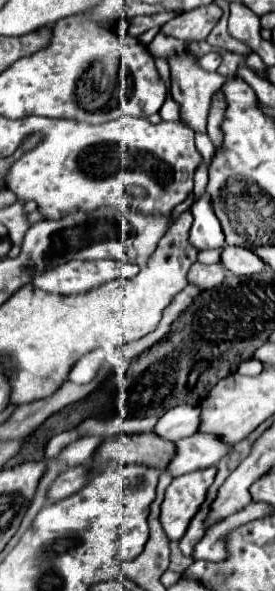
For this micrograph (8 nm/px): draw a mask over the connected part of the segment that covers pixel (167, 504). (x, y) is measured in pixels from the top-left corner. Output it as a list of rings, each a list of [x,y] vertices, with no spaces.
[[[210,466],[172,480],[160,506],[160,524],[170,542],[176,542],[184,536],[188,522],[204,502],[206,490],[214,482],[214,476],[216,468]]]

